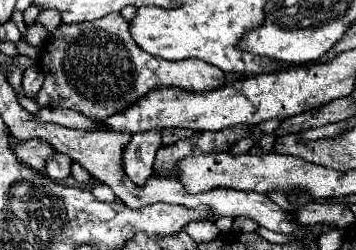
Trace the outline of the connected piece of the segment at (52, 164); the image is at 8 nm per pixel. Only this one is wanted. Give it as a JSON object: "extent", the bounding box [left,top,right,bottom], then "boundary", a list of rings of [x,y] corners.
{"extent":[45,152,71,180],"boundary":[[[55,152],[45,162],[45,174],[51,180],[65,180],[65,178],[69,178],[71,176],[71,158],[67,158],[67,154]]]}

